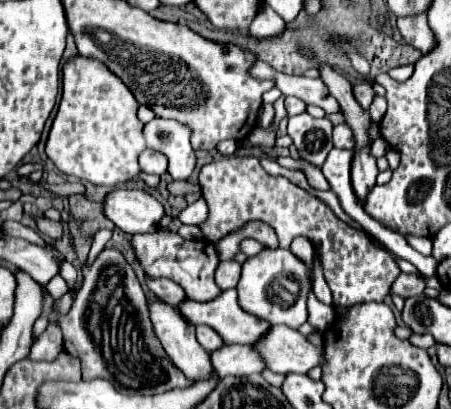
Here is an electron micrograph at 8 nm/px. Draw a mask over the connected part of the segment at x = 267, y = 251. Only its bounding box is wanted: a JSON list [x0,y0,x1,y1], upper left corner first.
[236,248,310,328]

